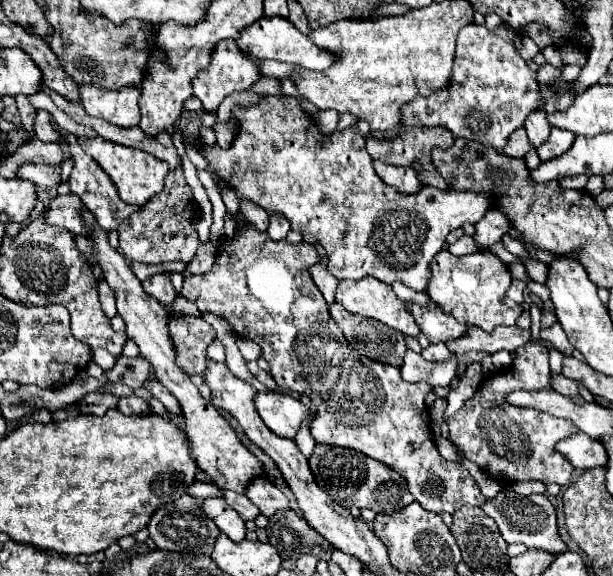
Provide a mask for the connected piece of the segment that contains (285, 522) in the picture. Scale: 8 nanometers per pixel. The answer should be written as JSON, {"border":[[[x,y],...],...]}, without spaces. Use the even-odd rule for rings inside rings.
{"border":[[[277,512],[267,524],[269,544],[277,548],[277,554],[287,560],[303,554],[303,550],[319,546],[323,550],[333,550],[329,540],[317,534],[297,512]]]}

